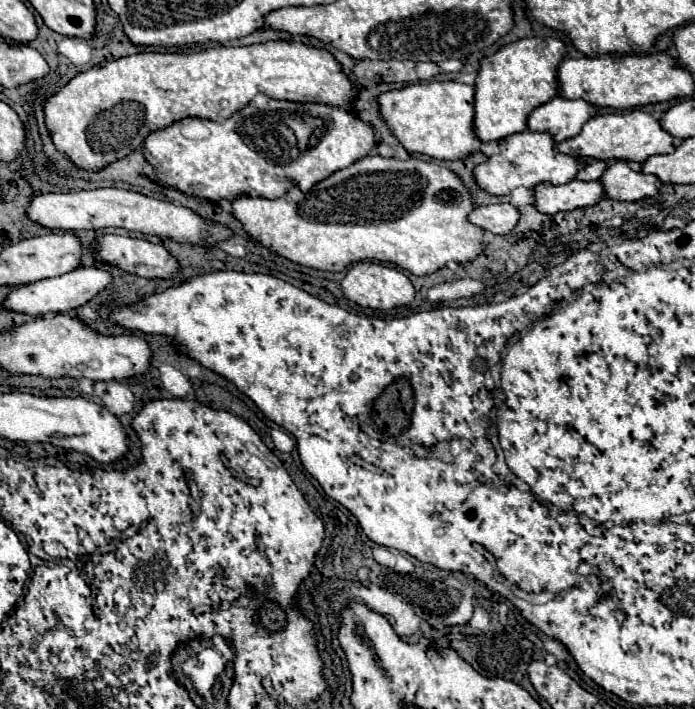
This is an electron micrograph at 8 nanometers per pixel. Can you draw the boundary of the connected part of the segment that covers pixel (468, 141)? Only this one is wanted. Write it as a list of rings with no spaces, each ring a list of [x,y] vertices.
[[[456,81],[414,83],[378,97],[380,113],[408,153],[424,153],[434,159],[452,161],[478,153],[482,141],[474,133],[474,85]]]

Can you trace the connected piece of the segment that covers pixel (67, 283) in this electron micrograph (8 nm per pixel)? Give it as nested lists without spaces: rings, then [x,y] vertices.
[[[78,267],[70,273],[64,273],[60,277],[52,277],[52,279],[44,279],[44,281],[36,281],[30,285],[22,285],[16,287],[8,299],[4,301],[6,309],[18,311],[18,313],[26,313],[26,315],[46,315],[46,313],[66,313],[72,311],[84,303],[88,303],[90,299],[94,299],[100,291],[104,291],[112,281],[110,271],[100,269],[100,267]]]

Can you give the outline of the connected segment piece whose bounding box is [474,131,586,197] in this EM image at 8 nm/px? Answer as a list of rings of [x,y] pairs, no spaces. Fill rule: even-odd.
[[[522,131],[500,141],[500,153],[492,155],[486,163],[478,165],[474,171],[476,183],[492,195],[508,195],[516,187],[536,187],[538,183],[568,183],[576,177],[586,163],[580,157],[564,155],[556,151],[556,141],[550,133],[532,133]]]

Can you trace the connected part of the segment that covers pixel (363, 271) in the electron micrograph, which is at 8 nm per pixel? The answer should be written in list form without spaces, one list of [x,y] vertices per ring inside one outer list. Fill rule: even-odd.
[[[372,261],[354,263],[354,265],[348,269],[346,277],[342,279],[342,293],[344,293],[350,301],[358,303],[360,307],[382,309],[382,311],[408,305],[408,303],[414,299],[414,287],[412,287],[410,279],[408,279],[400,269],[386,267],[386,265],[378,265],[378,263],[372,263]]]

